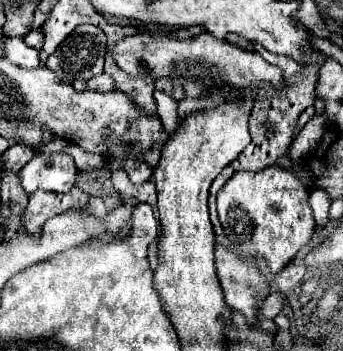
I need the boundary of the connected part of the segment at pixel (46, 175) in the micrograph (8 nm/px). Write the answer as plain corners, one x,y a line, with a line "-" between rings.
36,153
30,163
20,169
20,181
24,191
30,195
36,189
64,193
76,183
78,169
74,159
66,153

